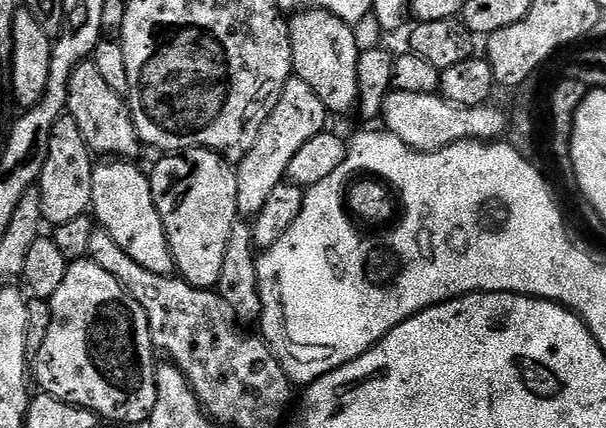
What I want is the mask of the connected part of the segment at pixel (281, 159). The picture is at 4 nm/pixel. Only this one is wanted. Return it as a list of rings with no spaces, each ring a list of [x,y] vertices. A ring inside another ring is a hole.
[[[295,78],[286,82],[279,102],[260,127],[260,133],[254,146],[235,165],[238,182],[236,211],[241,217],[255,218],[260,213],[262,206],[266,206],[266,198],[270,198],[274,186],[285,183],[288,167],[294,159],[294,154],[298,154],[298,150],[302,150],[302,146],[306,146],[310,138],[325,131],[327,124],[324,123],[328,119],[330,119],[328,109],[318,98],[318,94],[314,94],[314,90],[306,86],[306,82]]]

